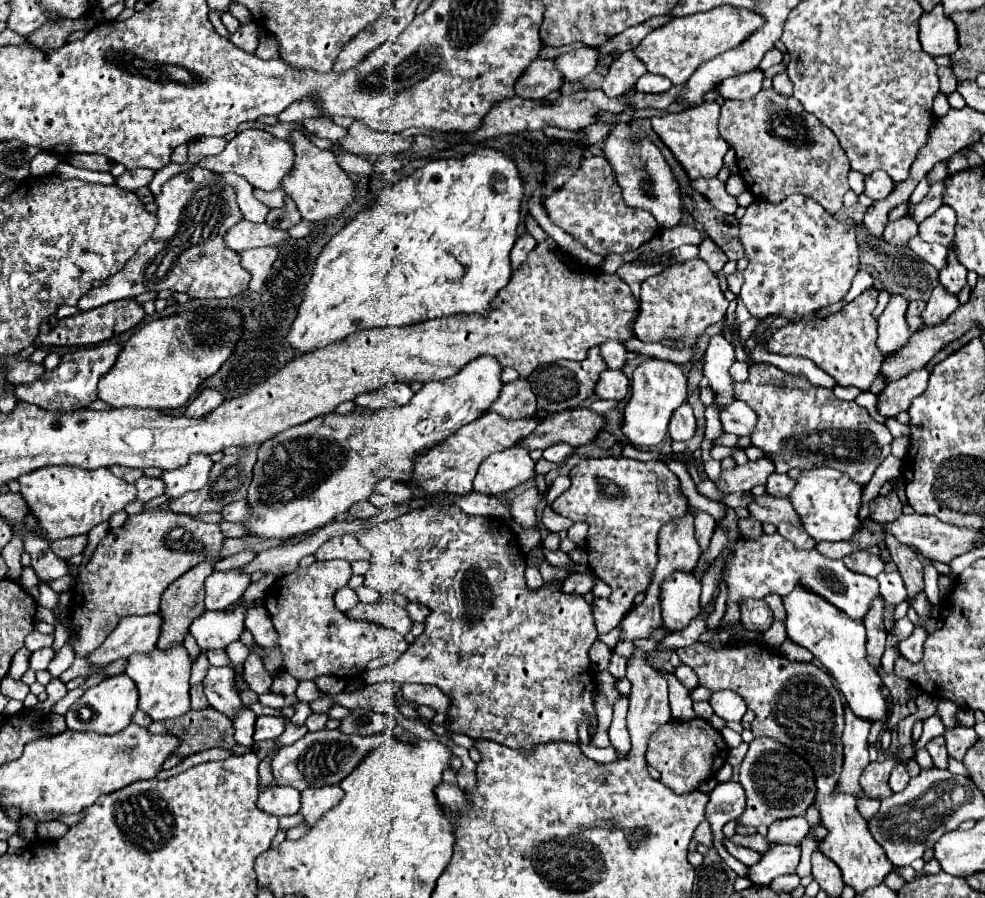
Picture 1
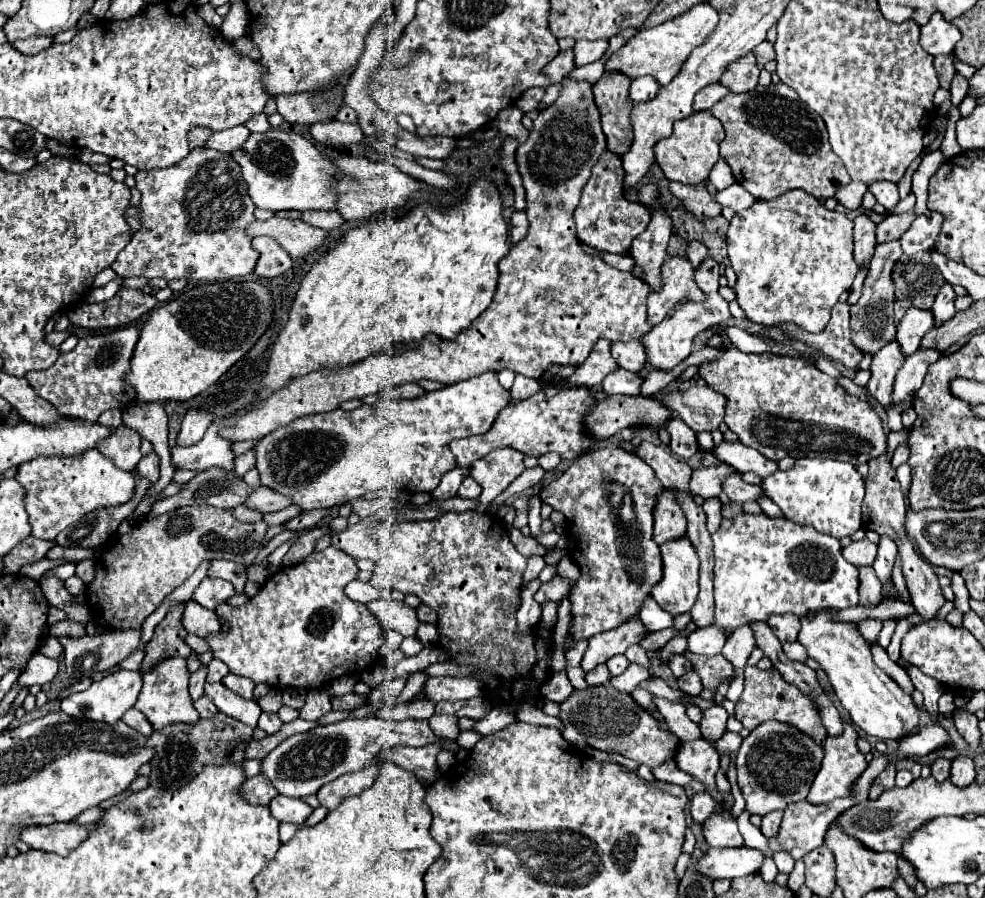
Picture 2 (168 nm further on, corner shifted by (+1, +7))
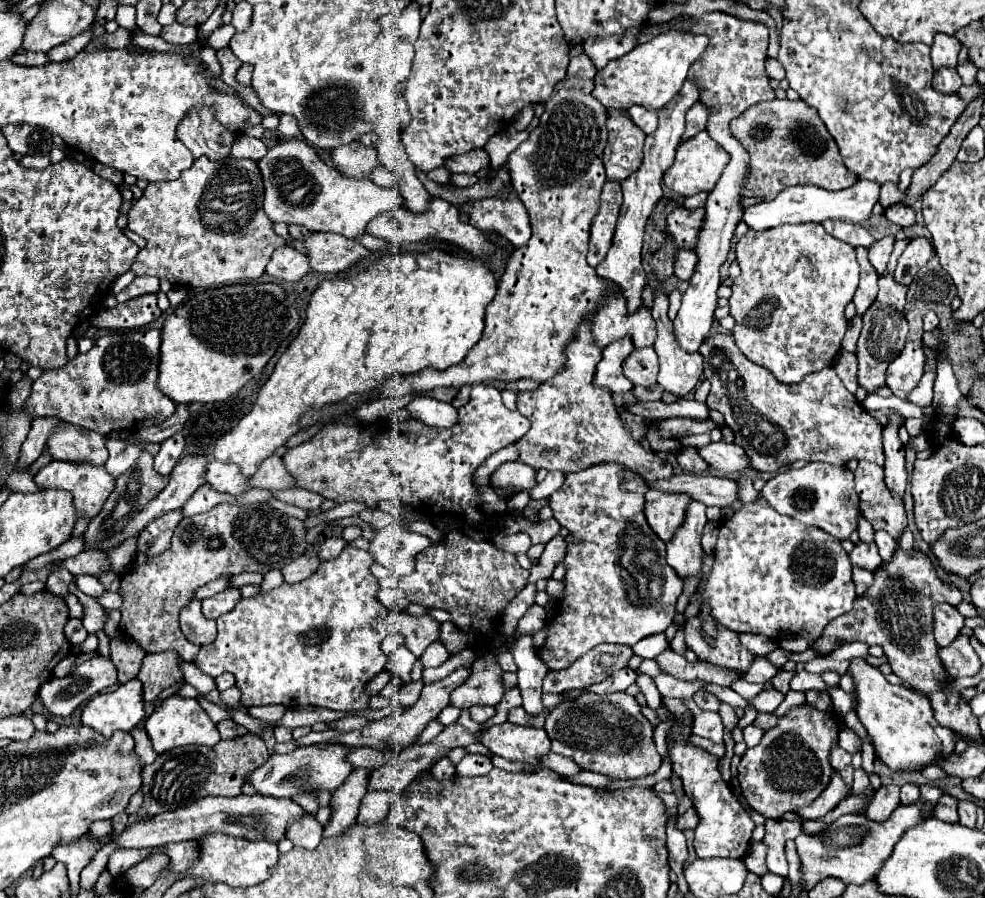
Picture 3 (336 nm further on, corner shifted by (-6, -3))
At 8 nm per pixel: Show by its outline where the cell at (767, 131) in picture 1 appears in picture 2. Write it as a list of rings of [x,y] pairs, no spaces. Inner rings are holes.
[[[772,83],[768,87],[758,85],[748,93],[728,95],[720,99],[710,111],[722,121],[726,129],[726,137],[720,145],[720,157],[732,167],[732,175],[736,177],[736,181],[744,185],[756,199],[774,199],[788,189],[804,189],[814,197],[828,199],[834,197],[838,189],[850,183],[842,159],[832,151],[828,143],[828,131],[822,117],[808,109],[808,105],[800,101],[798,93],[792,87],[784,83]]]

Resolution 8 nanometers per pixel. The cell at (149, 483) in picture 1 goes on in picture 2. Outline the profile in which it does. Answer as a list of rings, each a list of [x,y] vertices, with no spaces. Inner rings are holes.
[[[150,453],[148,457],[142,457],[138,467],[136,467],[138,475],[142,479],[148,479],[152,485],[160,479],[160,467],[158,467],[158,455],[156,453]]]

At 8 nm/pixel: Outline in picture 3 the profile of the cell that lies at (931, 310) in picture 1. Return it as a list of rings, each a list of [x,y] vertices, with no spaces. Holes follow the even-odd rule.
[[[907,341],[901,355],[887,367],[887,387],[899,397],[907,399],[907,393],[921,381],[925,365],[925,353],[921,341]]]

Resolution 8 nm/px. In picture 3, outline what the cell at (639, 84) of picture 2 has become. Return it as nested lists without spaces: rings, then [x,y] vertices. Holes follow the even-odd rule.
[[[629,107],[627,115],[643,133],[651,133],[657,129],[657,111],[647,111],[643,107]]]

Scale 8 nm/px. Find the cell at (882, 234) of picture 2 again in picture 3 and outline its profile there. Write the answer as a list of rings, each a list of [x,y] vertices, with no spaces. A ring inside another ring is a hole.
[[[887,235],[883,239],[879,239],[873,249],[869,249],[869,263],[873,265],[873,269],[883,275],[885,267],[887,267],[887,261],[889,261],[889,255],[893,251],[893,243],[895,243],[895,237]]]

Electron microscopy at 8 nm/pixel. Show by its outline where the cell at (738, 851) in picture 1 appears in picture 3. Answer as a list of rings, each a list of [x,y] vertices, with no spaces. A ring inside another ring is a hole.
[[[667,711],[667,719],[673,719],[675,725],[683,727],[681,733],[677,735],[671,735],[671,731],[667,731],[667,739],[673,741],[669,747],[673,771],[681,777],[683,789],[687,797],[693,801],[693,807],[699,815],[699,827],[695,827],[695,839],[693,839],[697,857],[731,857],[731,859],[743,857],[749,849],[749,839],[751,839],[751,831],[755,823],[751,821],[751,817],[745,813],[745,809],[735,799],[731,785],[721,779],[721,773],[717,769],[719,759],[707,753],[705,749],[689,743],[693,717]]]

